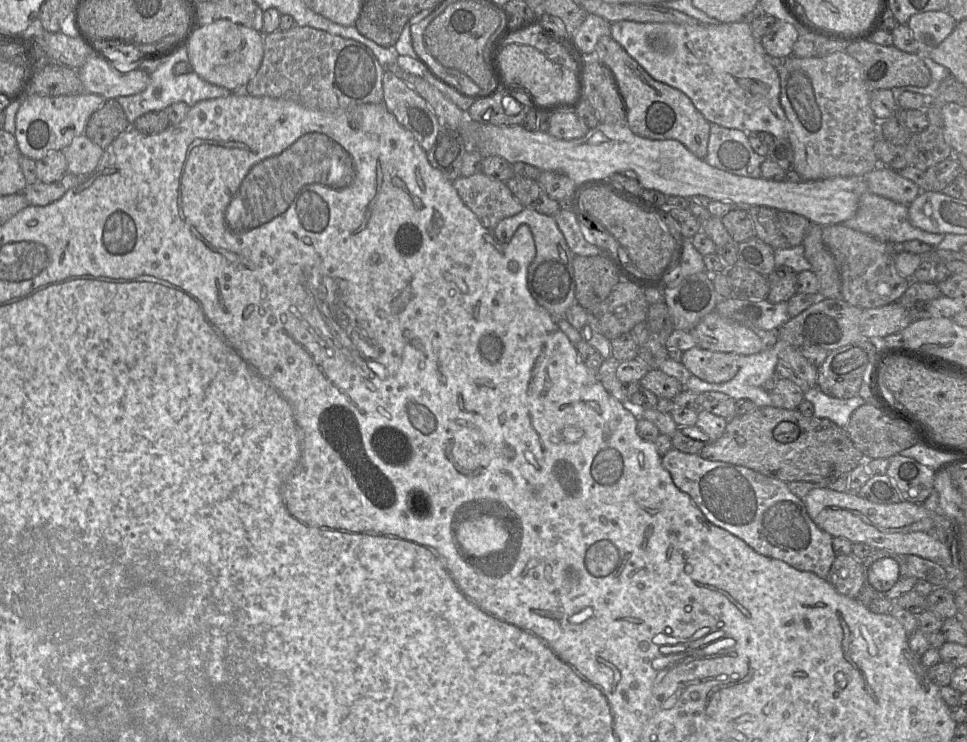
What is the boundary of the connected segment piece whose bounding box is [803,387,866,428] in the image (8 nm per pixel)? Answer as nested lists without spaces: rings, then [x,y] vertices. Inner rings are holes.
[[[810,387],[803,393],[803,398],[812,403],[815,417],[829,419],[841,428],[845,428],[851,414],[866,403],[859,395],[849,399],[833,398],[824,394],[817,387]]]

